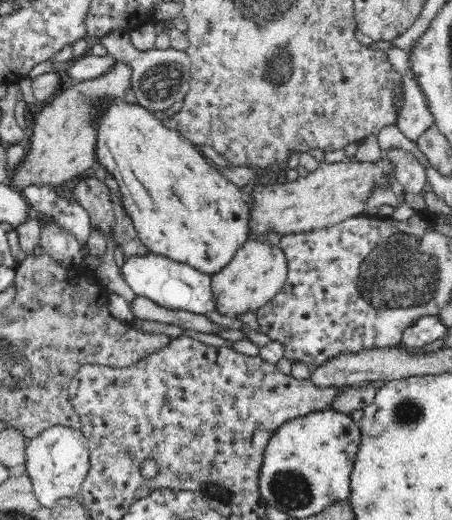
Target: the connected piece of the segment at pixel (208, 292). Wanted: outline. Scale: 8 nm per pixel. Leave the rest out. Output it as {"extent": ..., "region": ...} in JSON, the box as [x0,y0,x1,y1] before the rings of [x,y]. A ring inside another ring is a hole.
{"extent":[120,252,214,315],"region":[[[148,252],[146,255],[135,255],[126,259],[120,272],[136,296],[145,296],[160,306],[205,315],[214,311],[211,275],[192,266]]]}

